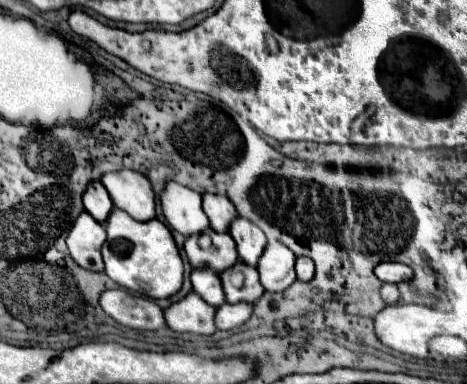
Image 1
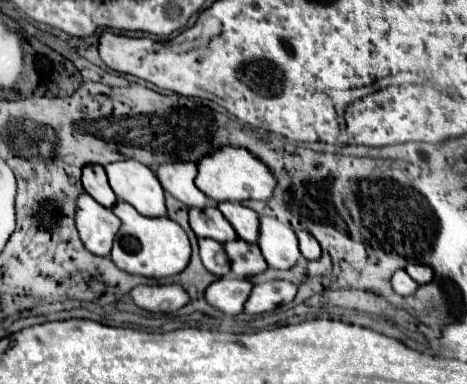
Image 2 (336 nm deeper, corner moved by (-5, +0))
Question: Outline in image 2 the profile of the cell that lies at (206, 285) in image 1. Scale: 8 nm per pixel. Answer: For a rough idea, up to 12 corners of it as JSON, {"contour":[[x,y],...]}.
{"contour":[[199,239],[203,265],[219,277],[231,273],[223,245]]}

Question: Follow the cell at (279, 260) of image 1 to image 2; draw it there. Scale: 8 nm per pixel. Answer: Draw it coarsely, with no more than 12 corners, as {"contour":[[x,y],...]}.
{"contour":[[259,217],[257,245],[269,267],[301,257],[291,227]]}

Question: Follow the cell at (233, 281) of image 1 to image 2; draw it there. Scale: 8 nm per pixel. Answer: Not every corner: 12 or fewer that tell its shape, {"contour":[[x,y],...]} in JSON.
{"contour":[[223,243],[235,277],[257,275],[267,263],[255,243]]}

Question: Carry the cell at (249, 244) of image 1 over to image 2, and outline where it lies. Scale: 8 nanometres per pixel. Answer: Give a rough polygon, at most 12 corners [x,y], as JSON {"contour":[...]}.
{"contour":[[223,201],[217,207],[247,243],[257,243],[259,215]]}

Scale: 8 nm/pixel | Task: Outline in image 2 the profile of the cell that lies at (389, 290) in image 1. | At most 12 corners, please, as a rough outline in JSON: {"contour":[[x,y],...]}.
{"contour":[[403,269],[391,285],[399,295],[413,295],[419,287]]}

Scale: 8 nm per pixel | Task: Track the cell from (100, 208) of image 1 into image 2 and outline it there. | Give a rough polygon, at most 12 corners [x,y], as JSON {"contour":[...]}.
{"contour":[[101,165],[83,167],[83,189],[113,207],[115,193]]}

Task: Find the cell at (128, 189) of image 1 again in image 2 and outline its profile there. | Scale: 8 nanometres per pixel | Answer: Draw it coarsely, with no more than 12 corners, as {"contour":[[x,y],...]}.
{"contour":[[105,165],[117,199],[145,217],[167,215],[165,191],[149,167]]}

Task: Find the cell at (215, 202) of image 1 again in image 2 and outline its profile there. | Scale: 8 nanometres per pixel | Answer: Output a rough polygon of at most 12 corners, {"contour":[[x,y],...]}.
{"contour":[[243,147],[199,159],[195,185],[217,203],[265,201],[277,179]]}

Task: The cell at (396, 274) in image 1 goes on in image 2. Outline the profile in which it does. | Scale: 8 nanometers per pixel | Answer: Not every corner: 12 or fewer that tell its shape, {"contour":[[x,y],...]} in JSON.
{"contour":[[407,265],[405,271],[419,285],[433,279],[429,265]]}

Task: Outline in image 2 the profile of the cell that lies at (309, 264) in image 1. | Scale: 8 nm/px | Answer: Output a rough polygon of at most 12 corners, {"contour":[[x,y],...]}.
{"contour":[[297,231],[305,259],[317,259],[321,247],[311,233]]}

